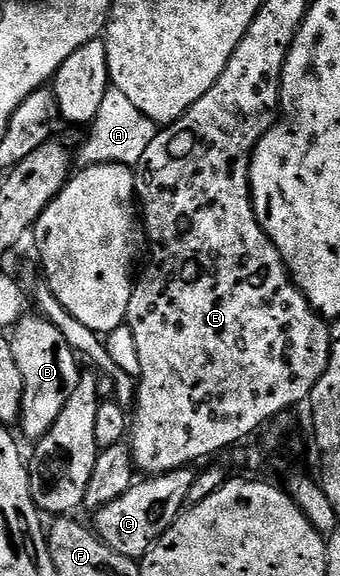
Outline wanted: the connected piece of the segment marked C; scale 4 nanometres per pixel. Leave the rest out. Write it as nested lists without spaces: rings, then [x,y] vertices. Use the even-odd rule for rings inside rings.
[[[191,467],[175,469],[171,473],[160,473],[139,479],[132,484],[125,495],[113,499],[94,514],[93,528],[101,540],[113,551],[126,557],[142,559],[151,550],[152,545],[169,531],[169,527],[187,505],[189,487],[193,487],[196,470]]]

